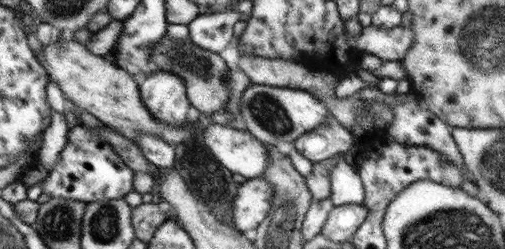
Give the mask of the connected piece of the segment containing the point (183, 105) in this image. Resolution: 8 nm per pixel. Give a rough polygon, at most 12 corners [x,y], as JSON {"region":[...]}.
{"region":[[171,71],[139,80],[150,111],[169,128],[191,108],[186,82]]}

